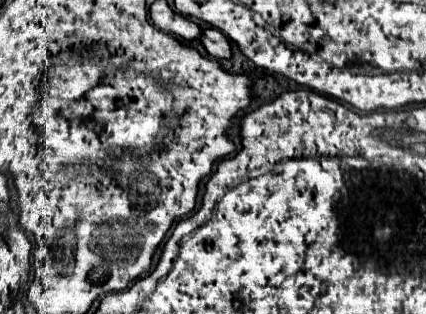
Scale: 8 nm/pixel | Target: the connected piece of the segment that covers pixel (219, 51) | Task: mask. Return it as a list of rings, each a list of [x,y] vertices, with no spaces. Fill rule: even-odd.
[[[202,29],[202,45],[206,47],[208,55],[214,59],[228,59],[230,57],[230,43],[218,29]]]

